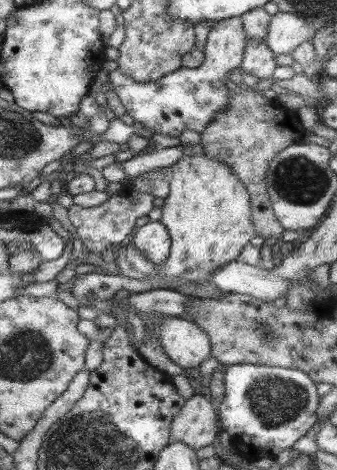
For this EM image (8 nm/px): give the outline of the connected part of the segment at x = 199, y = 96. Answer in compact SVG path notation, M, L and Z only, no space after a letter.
M239 17L213 21L204 52L205 58L200 67L180 67L150 83L138 83L118 70L109 72L110 81L116 95L126 108L126 119L153 133L178 137L186 129L203 133L214 116L229 107L230 90L226 87L227 75L240 67L247 46L247 35Z

